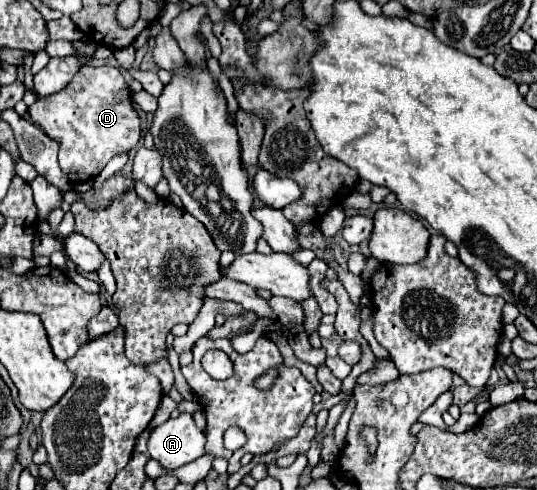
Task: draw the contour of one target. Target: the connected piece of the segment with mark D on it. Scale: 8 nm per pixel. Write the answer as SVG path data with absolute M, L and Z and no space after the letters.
M82 66L68 86L64 86L58 94L50 94L40 98L40 102L34 102L28 108L28 114L34 124L38 124L50 138L60 142L58 162L62 172L70 176L70 182L88 182L96 178L110 158L118 154L128 154L142 138L140 116L132 102L130 88L122 72L114 66Z

